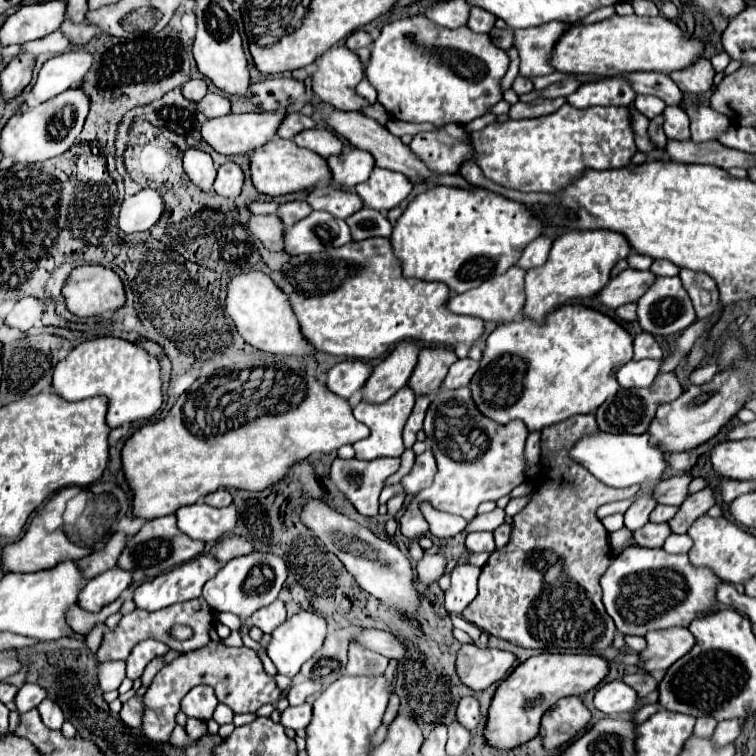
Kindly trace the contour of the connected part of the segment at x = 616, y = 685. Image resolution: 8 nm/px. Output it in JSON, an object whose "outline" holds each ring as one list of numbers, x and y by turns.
{"outline":[[611,681,597,689,595,707,605,715,629,713,637,703,637,693,623,681]]}

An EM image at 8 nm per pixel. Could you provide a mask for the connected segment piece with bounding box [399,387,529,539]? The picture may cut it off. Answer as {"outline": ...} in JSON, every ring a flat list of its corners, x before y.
{"outline":[[461,387,457,391,439,389,427,409,423,431,431,443,431,451,437,461,437,473,433,483,411,499,399,521,401,533,407,539,419,539,427,535,423,533,423,513,419,509,421,503,431,503,437,511,461,515,463,519,471,521,479,503,497,501,509,495,511,489,521,485,525,479,523,447,529,435,525,431,525,423,513,421,505,427,499,427,491,419,485,419,477,407,473,407,469,387]]}

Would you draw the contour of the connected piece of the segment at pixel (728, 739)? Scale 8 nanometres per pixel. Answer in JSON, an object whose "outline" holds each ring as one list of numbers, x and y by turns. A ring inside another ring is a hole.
{"outline":[[727,719,717,723,715,735,713,735,713,743,715,745,725,745,725,743,733,743,739,733,743,729,743,719]]}

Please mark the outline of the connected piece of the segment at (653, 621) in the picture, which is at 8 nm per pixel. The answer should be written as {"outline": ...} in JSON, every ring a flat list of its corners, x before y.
{"outline":[[629,547,619,557,613,559,607,573,601,577,603,589,603,605,607,613,613,617,615,627,623,635,647,635,649,631,671,629,671,627,689,627,695,617,709,613,715,605,715,585,719,583,717,575,705,571,705,567,697,569,689,563,687,555,671,555,663,549,643,549,643,547]]}

